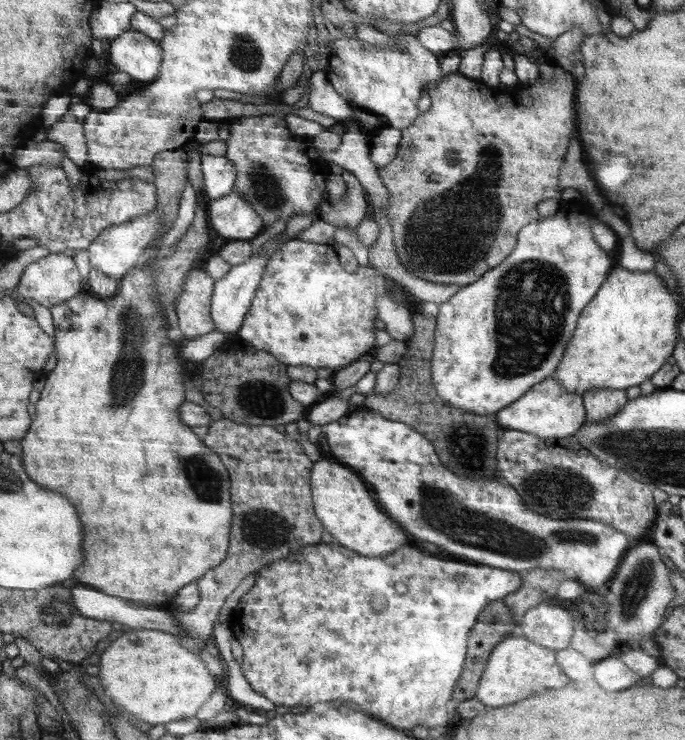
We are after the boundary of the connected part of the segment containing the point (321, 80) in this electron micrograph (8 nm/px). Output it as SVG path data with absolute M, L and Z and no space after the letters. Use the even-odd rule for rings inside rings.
M314 71L310 77L307 107L342 122L354 115L354 106L341 97L324 71Z

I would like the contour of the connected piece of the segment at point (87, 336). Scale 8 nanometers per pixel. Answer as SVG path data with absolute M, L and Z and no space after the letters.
M198 200L194 220L186 234L176 243L175 249L169 255L157 258L152 266L143 265L129 272L119 280L118 290L113 297L105 299L85 290L70 300L49 308L55 325L56 366L45 374L44 389L39 400L34 404L34 428L30 428L30 434L24 435L20 440L22 464L30 474L30 478L38 480L38 484L42 484L44 488L70 496L78 512L82 512L82 526L86 528L86 564L82 564L78 572L74 572L78 584L80 582L82 585L88 584L104 594L132 600L134 604L142 604L146 607L166 606L182 587L201 579L211 568L224 562L229 552L229 539L232 538L233 501L229 471L221 456L218 456L218 453L215 453L204 440L200 440L192 427L182 420L180 409L186 402L184 380L190 377L186 376L184 364L187 362L183 356L180 356L176 344L168 338L168 330L166 330L168 317L164 316L166 308L175 308L177 299L181 298L181 292L185 290L184 284L188 273L192 268L196 269L198 260L208 252L210 240L212 236L206 220L204 202Z

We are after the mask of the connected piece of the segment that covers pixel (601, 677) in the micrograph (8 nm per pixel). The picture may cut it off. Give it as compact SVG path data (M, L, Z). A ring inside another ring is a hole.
M613 653L608 658L600 660L593 665L594 676L598 680L598 684L610 692L618 692L624 688L634 686L636 682L641 682L640 675L632 672L626 663L619 657L619 653Z

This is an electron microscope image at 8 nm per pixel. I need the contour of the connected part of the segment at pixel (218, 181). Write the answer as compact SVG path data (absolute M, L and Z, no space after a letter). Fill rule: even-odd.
M202 153L200 167L204 174L204 191L210 201L224 198L232 192L237 175L228 158Z

